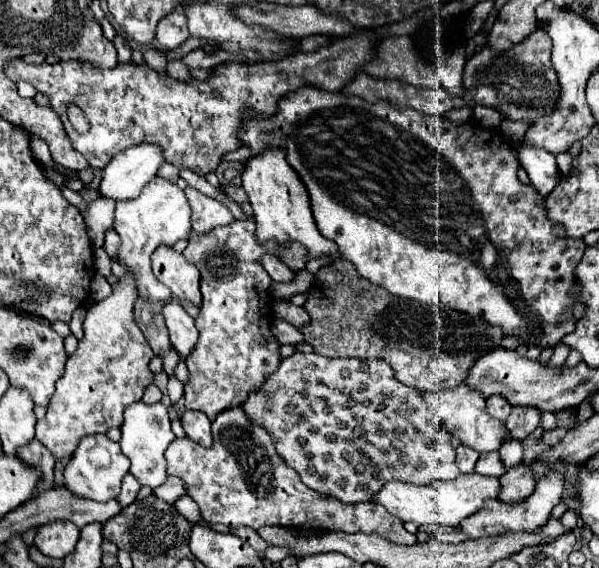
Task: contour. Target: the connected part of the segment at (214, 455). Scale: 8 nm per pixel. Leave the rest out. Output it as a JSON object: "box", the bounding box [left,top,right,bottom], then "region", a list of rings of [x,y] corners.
{"box":[165,408,417,544],"region":[[[243,408],[225,410],[215,418],[213,446],[201,448],[197,442],[193,442],[187,436],[175,438],[165,452],[165,460],[167,460],[167,474],[183,480],[187,494],[199,504],[201,516],[207,522],[221,522],[229,528],[251,526],[253,530],[257,530],[261,526],[287,526],[287,528],[305,526],[305,528],[315,528],[315,530],[331,530],[331,532],[347,532],[347,534],[351,534],[351,532],[379,534],[395,544],[415,544],[417,542],[417,536],[409,534],[403,528],[403,522],[399,518],[395,518],[391,512],[387,512],[385,506],[379,506],[375,502],[349,506],[335,498],[321,496],[319,492],[303,486],[299,474],[293,468],[289,468],[275,452],[275,446],[273,446],[273,440],[269,438],[269,434],[263,428],[253,426],[249,422],[249,418],[245,416]]]}

